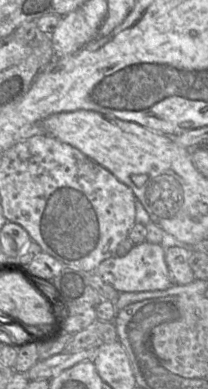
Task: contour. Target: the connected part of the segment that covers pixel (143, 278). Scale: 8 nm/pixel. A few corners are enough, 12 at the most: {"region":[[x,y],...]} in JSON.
{"region":[[147,241],[95,272],[119,293],[174,285],[165,247]]}

